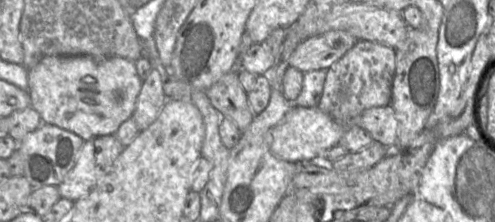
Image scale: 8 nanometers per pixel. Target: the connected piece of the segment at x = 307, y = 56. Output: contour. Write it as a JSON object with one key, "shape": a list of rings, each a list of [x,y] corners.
{"shape":[[[330,30],[313,35],[294,50],[289,66],[301,72],[328,69],[357,43],[357,39],[344,30]]]}

